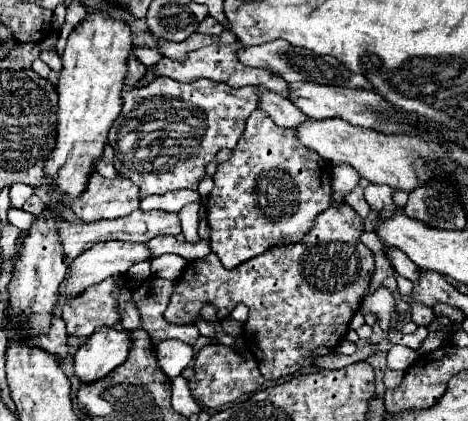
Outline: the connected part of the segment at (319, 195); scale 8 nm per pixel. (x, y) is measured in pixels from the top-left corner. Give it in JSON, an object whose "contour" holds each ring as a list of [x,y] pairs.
{"contour":[[[259,108],[247,118],[241,140],[231,158],[217,168],[213,180],[215,186],[207,198],[207,222],[211,228],[209,244],[225,268],[235,268],[241,262],[267,252],[271,246],[303,240],[313,228],[315,218],[331,206],[331,164],[317,152],[305,148],[291,128],[279,128],[271,116]]]}

